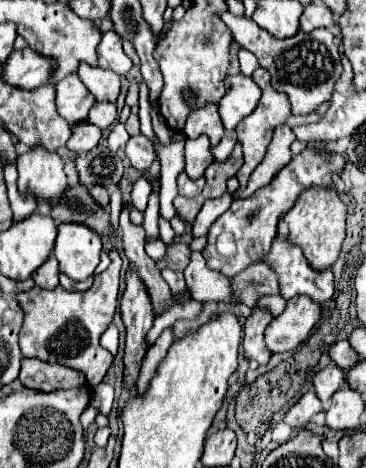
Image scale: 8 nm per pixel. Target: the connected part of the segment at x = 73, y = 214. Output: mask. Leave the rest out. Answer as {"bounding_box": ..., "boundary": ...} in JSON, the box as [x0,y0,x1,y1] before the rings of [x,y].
{"bounding_box":[51,185,115,235],"boundary":[[[81,185],[71,187],[65,193],[63,203],[59,207],[51,209],[51,217],[57,223],[65,223],[65,221],[67,223],[73,223],[73,221],[75,223],[85,223],[91,229],[95,229],[99,235],[105,235],[105,233],[115,235],[115,231],[109,225],[109,211],[103,211],[91,199],[91,195],[87,193],[87,189],[81,187]]]}

